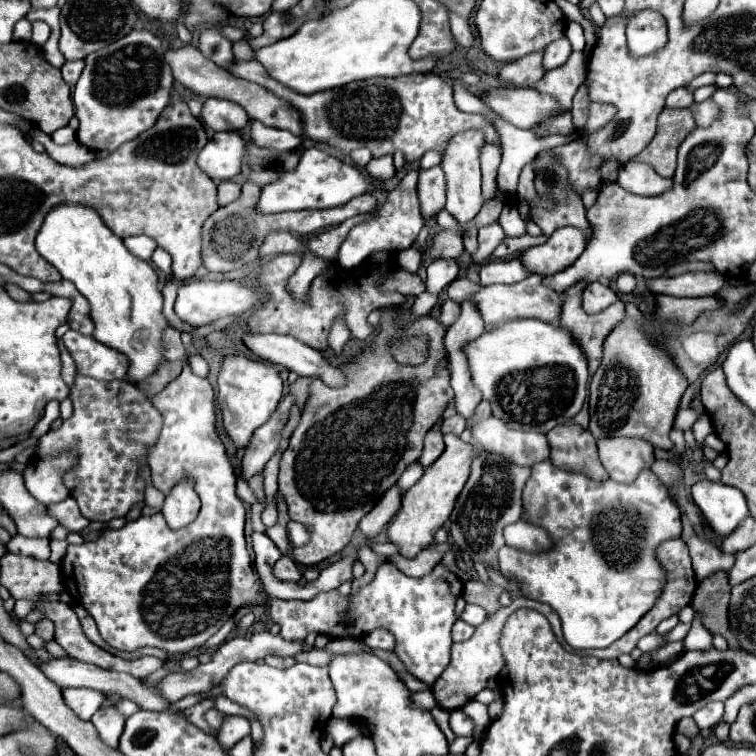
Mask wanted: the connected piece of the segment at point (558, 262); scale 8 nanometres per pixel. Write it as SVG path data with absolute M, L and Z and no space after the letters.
M573 226L557 230L545 244L533 246L521 254L521 262L529 274L551 278L553 274L569 268L585 250L587 234Z

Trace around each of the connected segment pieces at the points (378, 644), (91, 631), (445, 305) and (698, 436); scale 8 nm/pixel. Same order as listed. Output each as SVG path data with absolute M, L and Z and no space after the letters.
M373 630L363 638L365 646L371 650L393 650L395 648L395 638L387 630Z
M75 606L75 614L79 616L79 622L81 622L81 626L83 626L85 636L87 636L89 640L93 640L99 648L103 648L103 650L107 650L107 652L113 652L113 648L99 636L99 630L97 630L97 626L95 626L95 620L89 616L89 612L87 612L83 606Z
M447 298L445 302L441 302L441 314L439 314L439 322L443 324L443 326L449 326L449 322L453 322L453 318L457 318L457 314L459 314L459 304L457 302L453 302L451 298Z
M703 413L699 420L693 424L692 431L698 446L703 448L706 436L713 432L711 420L706 413Z

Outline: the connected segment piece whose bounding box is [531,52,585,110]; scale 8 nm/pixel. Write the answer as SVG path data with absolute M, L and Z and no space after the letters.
M571 52L565 64L549 70L537 84L531 88L539 92L547 92L561 100L563 110L571 108L571 98L575 96L577 88L583 84L585 78L585 64L583 64L583 52Z

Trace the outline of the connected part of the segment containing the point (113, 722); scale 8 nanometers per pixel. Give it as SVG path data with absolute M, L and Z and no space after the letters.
M109 704L109 706L99 708L99 710L93 714L91 722L95 724L95 728L97 728L97 732L99 732L99 738L101 738L105 744L117 748L117 738L121 736L121 730L123 730L123 726L125 726L125 716L119 714L113 704Z

